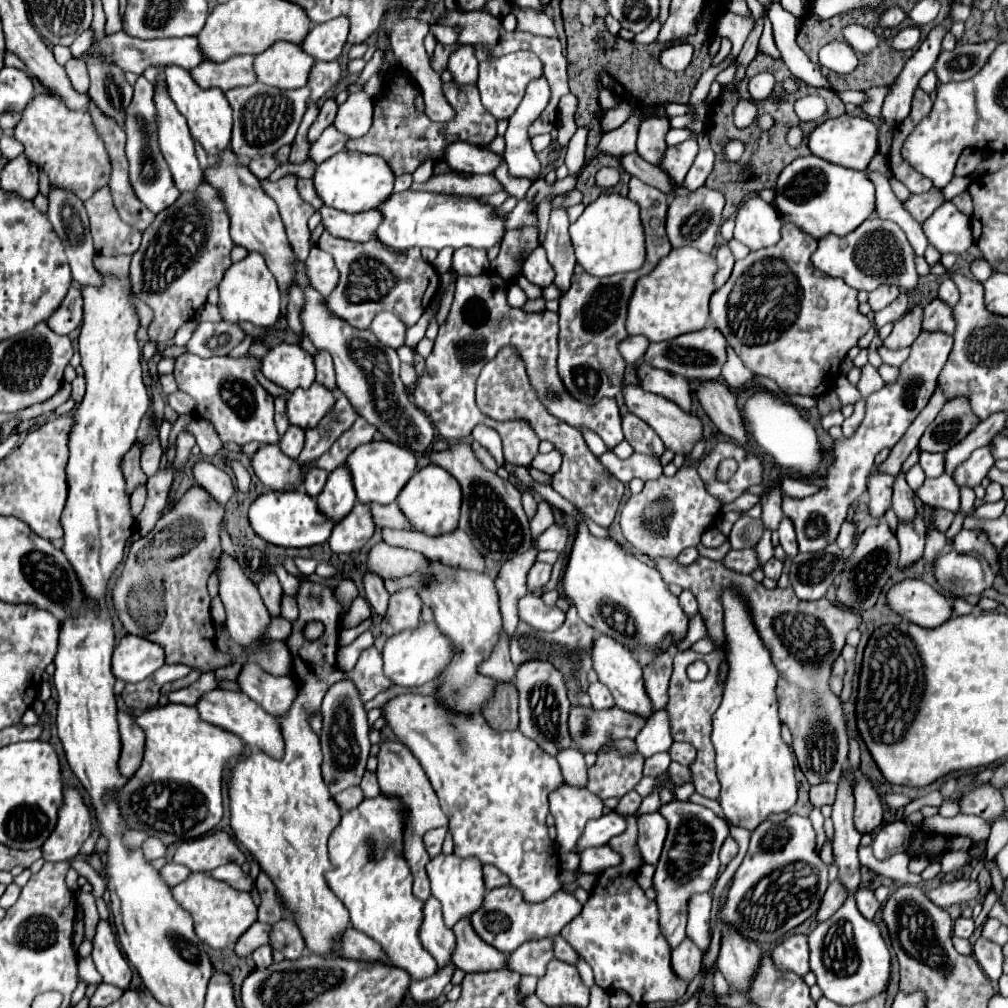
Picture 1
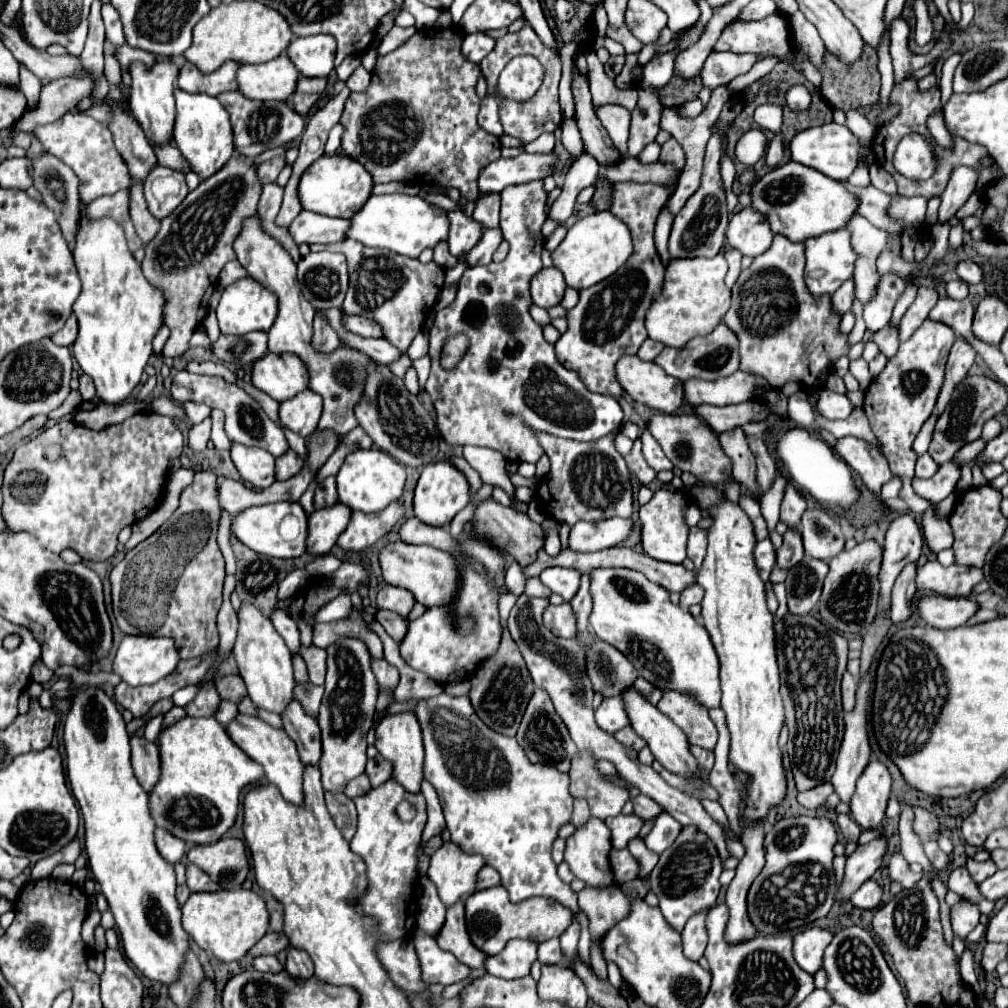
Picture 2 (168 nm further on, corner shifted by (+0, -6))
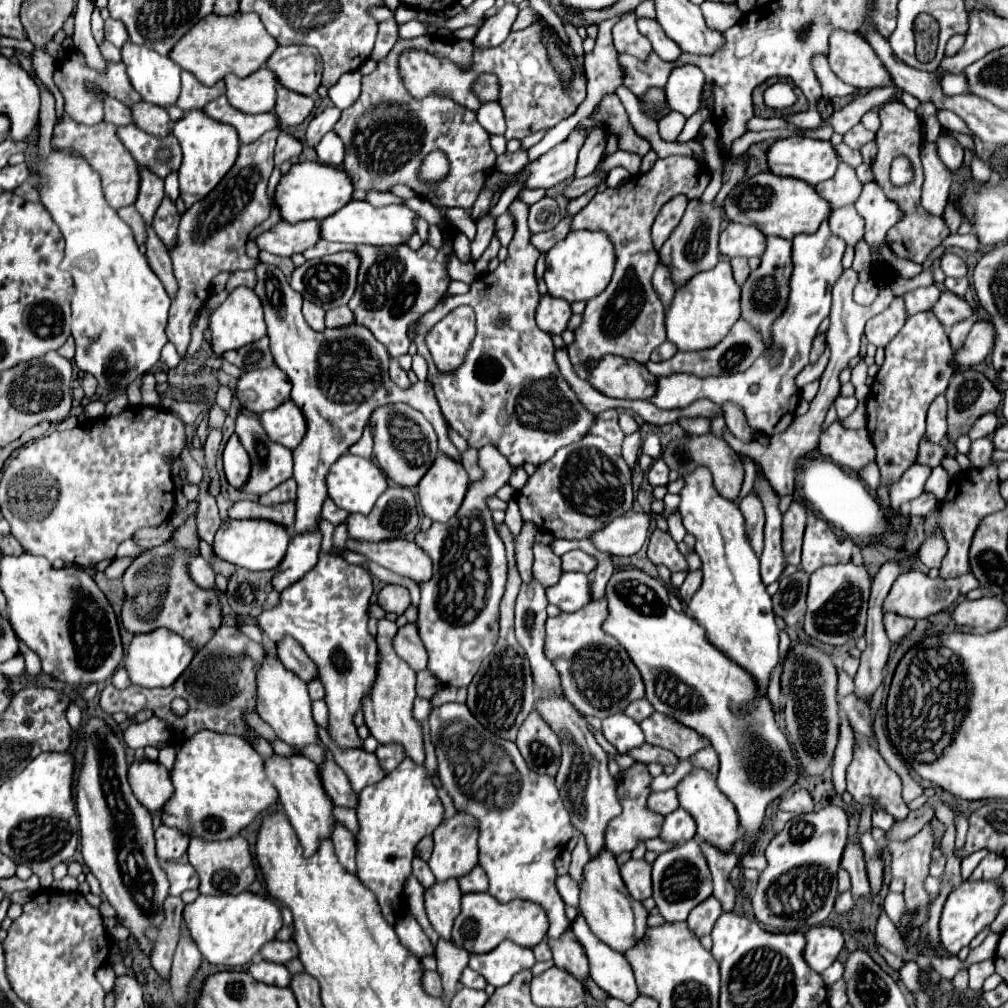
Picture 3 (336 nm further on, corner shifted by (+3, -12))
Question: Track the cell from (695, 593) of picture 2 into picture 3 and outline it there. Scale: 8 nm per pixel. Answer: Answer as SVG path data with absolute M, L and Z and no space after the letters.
M691 570L689 574L687 574L687 578L685 578L685 582L681 584L681 588L679 588L679 592L681 592L681 598L687 602L697 590L699 590L699 586L701 586L701 580L703 580L703 572L701 570Z

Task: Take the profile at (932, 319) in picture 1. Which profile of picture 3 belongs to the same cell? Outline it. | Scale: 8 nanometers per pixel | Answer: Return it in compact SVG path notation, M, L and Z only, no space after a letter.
M943 292L939 296L939 300L933 304L931 312L937 316L937 320L945 326L945 328L951 328L955 322L959 320L967 320L973 316L973 308L971 304L961 298L961 296L955 296L951 292Z

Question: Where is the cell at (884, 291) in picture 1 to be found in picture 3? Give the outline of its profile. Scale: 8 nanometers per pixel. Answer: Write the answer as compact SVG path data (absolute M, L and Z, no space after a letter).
M843 206L831 212L829 216L829 226L831 232L841 236L847 244L857 244L863 238L863 218L857 214L855 206Z

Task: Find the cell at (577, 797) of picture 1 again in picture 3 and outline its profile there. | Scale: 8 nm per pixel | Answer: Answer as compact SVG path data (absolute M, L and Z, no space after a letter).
M603 850L599 860L589 860L583 872L583 884L581 884L581 912L591 928L591 932L605 942L615 952L625 954L629 948L633 948L639 940L645 938L647 932L647 916L649 912L643 908L643 904L627 892L619 868L615 862L615 856L611 852Z

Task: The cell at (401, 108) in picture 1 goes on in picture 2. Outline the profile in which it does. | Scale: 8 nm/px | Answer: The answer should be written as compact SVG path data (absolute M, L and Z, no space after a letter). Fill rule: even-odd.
M450 26L446 30L418 30L402 46L378 58L372 72L372 84L366 92L354 92L348 96L342 112L342 124L346 126L342 150L360 162L372 174L376 184L392 180L412 184L424 180L426 184L458 188L464 198L476 200L478 170L500 158L500 140L486 134L486 130L482 130L482 126L476 122L480 98L474 86L480 78L480 68L462 58L460 44L464 36L464 30L458 26ZM382 116L392 116L392 130L390 126L382 124Z

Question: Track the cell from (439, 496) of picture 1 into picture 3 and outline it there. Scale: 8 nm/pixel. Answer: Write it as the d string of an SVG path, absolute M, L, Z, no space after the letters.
M439 454L419 482L419 502L423 514L433 522L447 522L459 510L467 484L469 478L461 462L447 454Z

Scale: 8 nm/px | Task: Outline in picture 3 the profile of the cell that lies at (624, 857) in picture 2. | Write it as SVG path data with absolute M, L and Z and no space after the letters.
M629 860L623 864L621 878L635 900L645 900L651 896L651 864L645 860Z

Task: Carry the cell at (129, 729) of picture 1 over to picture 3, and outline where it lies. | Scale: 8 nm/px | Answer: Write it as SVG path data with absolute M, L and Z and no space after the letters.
M135 760L129 768L129 786L135 792L135 798L149 812L161 810L167 798L173 796L173 784L169 772L159 762Z

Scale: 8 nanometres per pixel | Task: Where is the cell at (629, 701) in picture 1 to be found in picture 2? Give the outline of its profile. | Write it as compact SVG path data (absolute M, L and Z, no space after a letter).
M634 686L624 688L622 694L620 694L620 698L622 698L622 702L624 702L624 708L626 708L626 714L628 714L628 718L630 718L630 724L632 724L632 728L634 728L634 732L636 732L640 738L646 740L648 748L654 752L656 760L662 762L662 766L664 766L666 770L676 772L676 774L682 774L682 776L686 776L686 778L690 778L690 776L700 776L698 766L696 766L696 762L694 762L694 756L692 756L690 750L688 750L686 736L682 734L682 730L680 730L666 714L662 714L654 704L650 704L650 702L644 698L644 694L642 694L640 690L636 690Z

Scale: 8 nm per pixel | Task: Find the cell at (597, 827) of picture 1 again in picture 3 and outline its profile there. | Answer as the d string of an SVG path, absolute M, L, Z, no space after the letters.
M635 762L631 768L621 770L619 776L615 778L617 798L619 798L619 804L623 806L623 812L615 820L611 820L611 824L607 828L605 846L611 854L619 856L621 852L633 852L639 842L647 842L649 838L655 838L661 834L661 826L663 826L665 818L659 816L657 812L649 810L649 806L647 806L647 798L651 794L651 788L649 788L651 780L653 780L653 776L649 774L647 764L643 764L643 762Z

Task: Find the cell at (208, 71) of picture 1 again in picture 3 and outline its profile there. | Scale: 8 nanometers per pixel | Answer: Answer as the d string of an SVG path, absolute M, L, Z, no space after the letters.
M181 72L181 94L175 104L183 112L201 110L207 102L211 102L223 94L225 94L223 80L217 82L215 86L203 86L191 72Z

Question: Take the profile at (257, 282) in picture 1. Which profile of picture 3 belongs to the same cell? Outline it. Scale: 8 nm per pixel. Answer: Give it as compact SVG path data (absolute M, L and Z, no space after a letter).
M239 286L235 288L227 300L211 314L211 350L215 356L223 356L227 350L237 350L241 346L247 346L255 340L261 340L267 334L267 326L263 320L263 306L261 300L255 296L251 288Z

